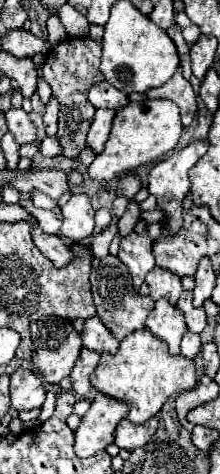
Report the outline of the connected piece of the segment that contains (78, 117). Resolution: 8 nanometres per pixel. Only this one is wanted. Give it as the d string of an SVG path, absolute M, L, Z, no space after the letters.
M68 36L54 50L50 50L46 62L38 70L38 74L52 86L52 94L60 102L56 138L62 144L62 156L70 160L78 160L80 152L86 148L86 134L94 118L94 106L88 102L86 92L92 84L98 84L104 80L100 72L100 54L102 54L100 42L94 42L90 38Z

